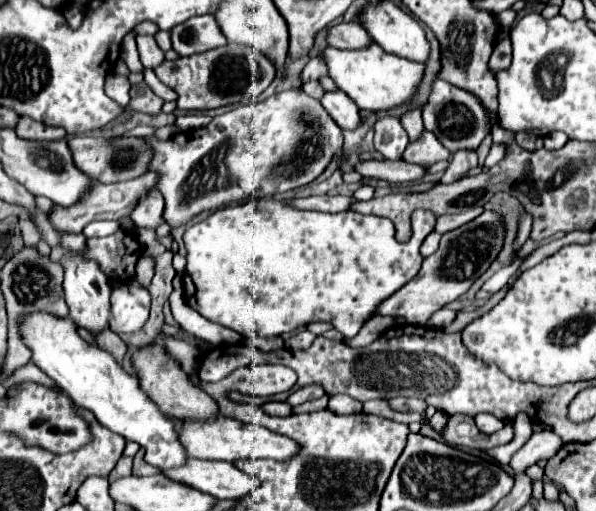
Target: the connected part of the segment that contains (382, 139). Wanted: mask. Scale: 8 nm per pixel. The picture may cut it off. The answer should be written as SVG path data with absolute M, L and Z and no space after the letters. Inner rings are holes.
M385 114L383 118L379 118L375 122L375 138L373 138L373 146L379 154L383 154L383 158L389 160L399 160L405 146L409 144L407 132L403 130L403 126L399 124L399 118Z

